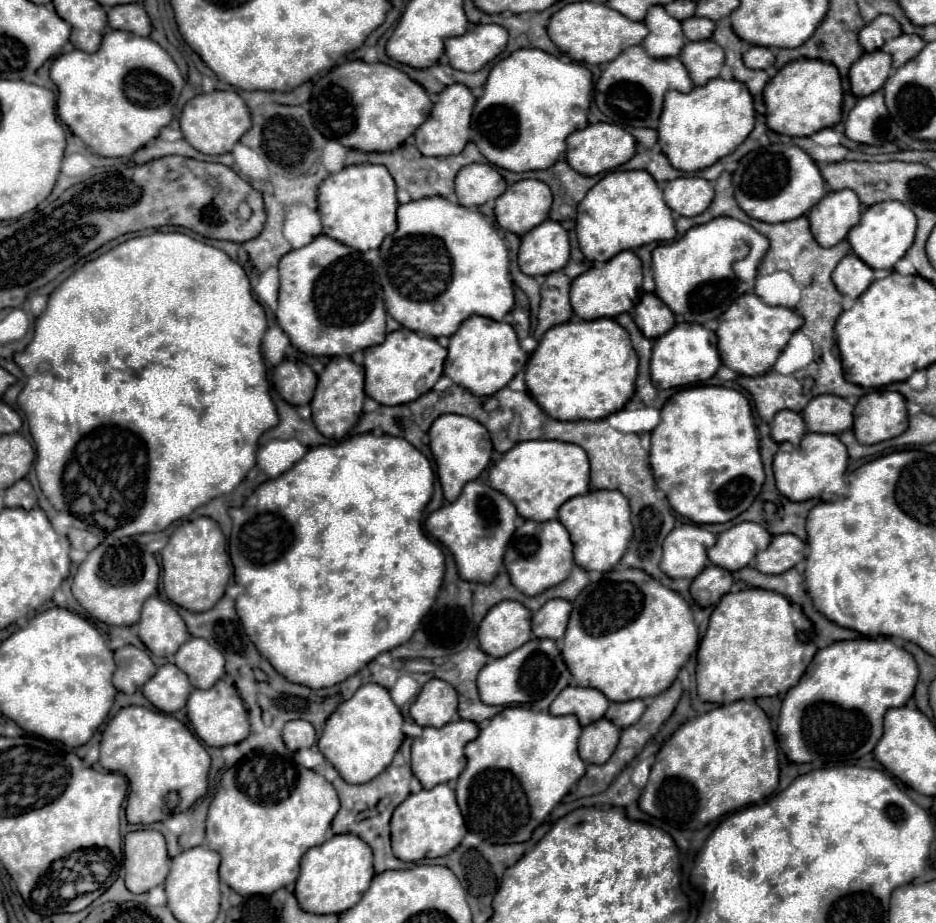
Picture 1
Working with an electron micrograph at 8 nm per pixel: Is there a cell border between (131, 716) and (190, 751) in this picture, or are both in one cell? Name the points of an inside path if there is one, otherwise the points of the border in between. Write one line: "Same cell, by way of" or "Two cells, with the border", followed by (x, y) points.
Same cell, by way of (139, 736), (190, 758)

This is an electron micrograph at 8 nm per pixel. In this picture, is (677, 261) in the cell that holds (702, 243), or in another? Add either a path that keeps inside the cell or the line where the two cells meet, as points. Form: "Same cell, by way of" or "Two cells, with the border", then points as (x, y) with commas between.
Same cell, by way of (690, 256)

